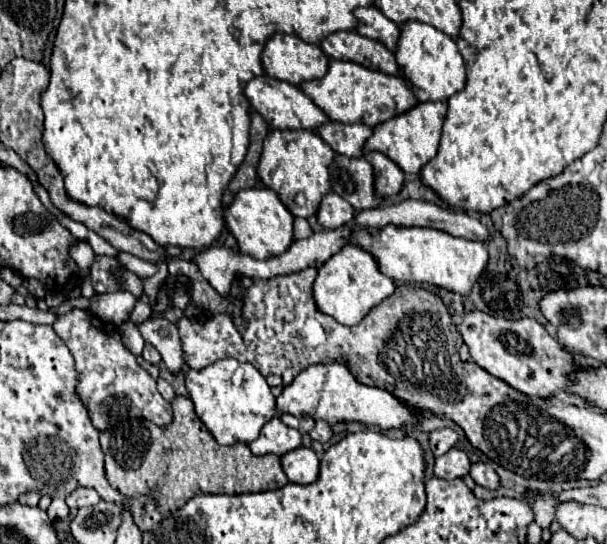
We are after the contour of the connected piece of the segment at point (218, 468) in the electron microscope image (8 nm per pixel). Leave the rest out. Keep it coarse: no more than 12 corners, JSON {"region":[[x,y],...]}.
{"region":[[177,395],[173,421],[101,433],[107,481],[175,513],[289,483],[277,455],[223,447]]}

